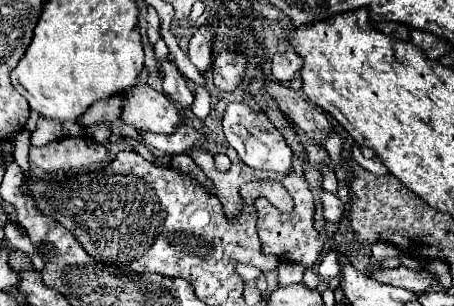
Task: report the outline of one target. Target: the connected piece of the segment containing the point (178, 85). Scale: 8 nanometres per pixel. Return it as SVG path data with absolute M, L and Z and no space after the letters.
M160 57L158 59L158 65L162 69L162 85L164 85L164 93L170 95L170 99L178 101L182 107L190 107L192 101L194 101L194 95L192 91L188 89L184 77L180 75L178 67L168 61L168 57Z

